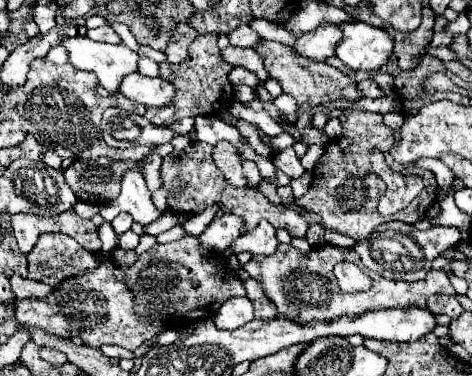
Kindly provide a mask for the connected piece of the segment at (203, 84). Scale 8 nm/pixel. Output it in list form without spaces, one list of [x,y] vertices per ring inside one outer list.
[[[206,34],[198,36],[190,44],[190,52],[184,62],[180,64],[170,64],[162,62],[160,64],[160,78],[170,80],[174,88],[178,88],[174,100],[166,104],[166,108],[146,108],[144,118],[154,122],[156,126],[168,126],[174,120],[180,120],[184,116],[206,116],[206,114],[218,114],[222,108],[226,108],[232,102],[232,84],[228,80],[230,70],[234,68],[232,64],[226,64],[220,58],[220,48],[216,44],[218,36]]]

